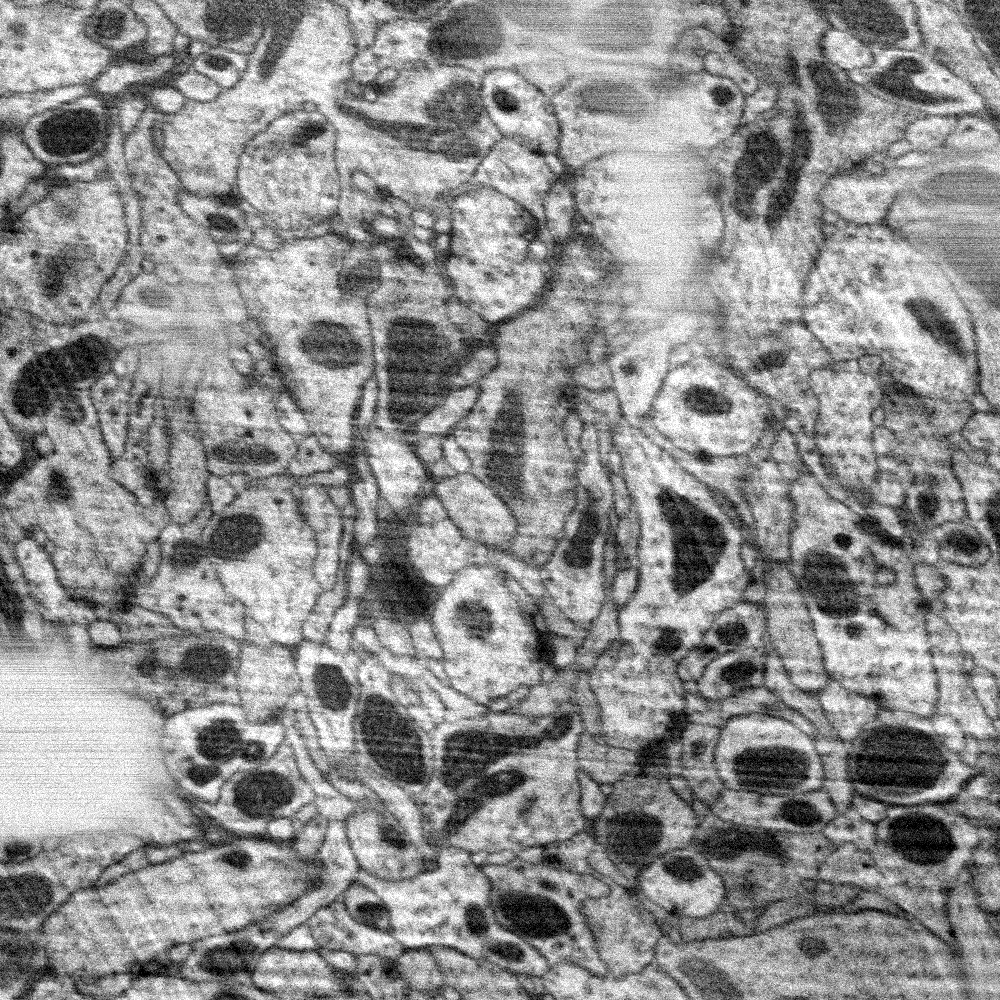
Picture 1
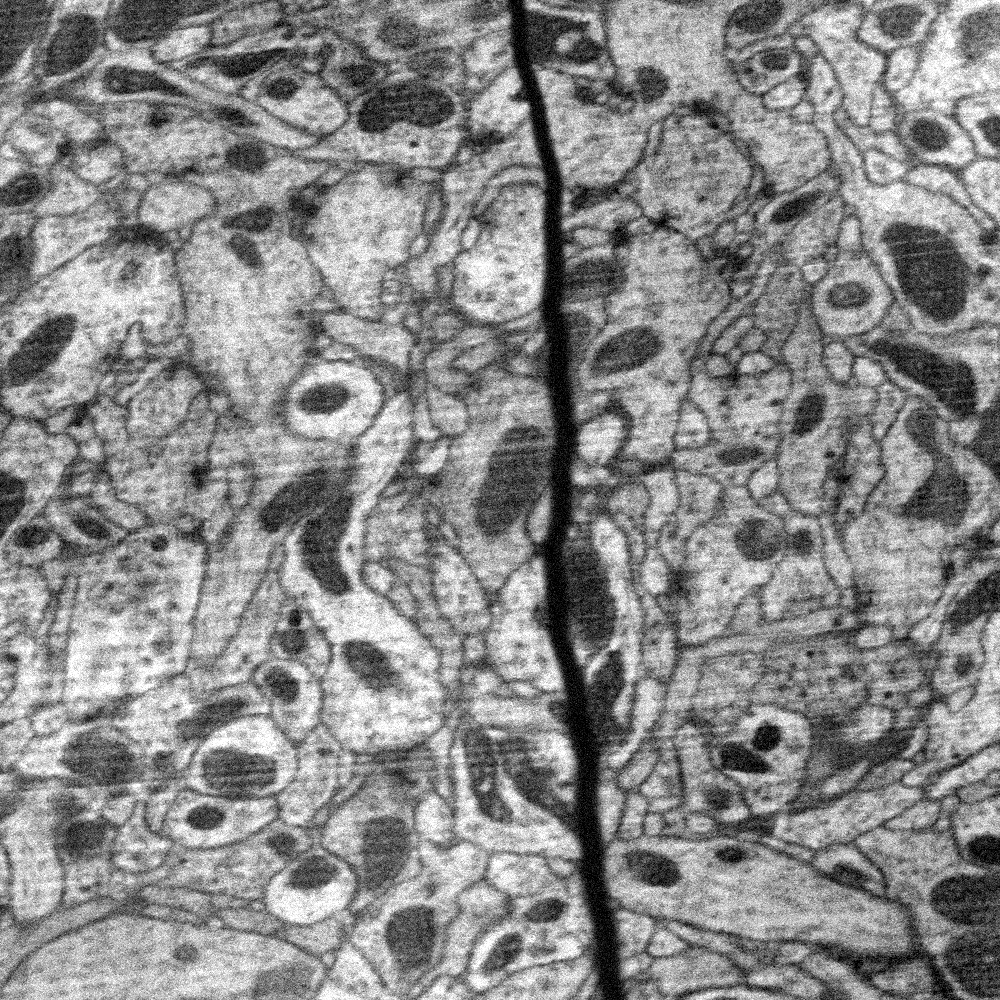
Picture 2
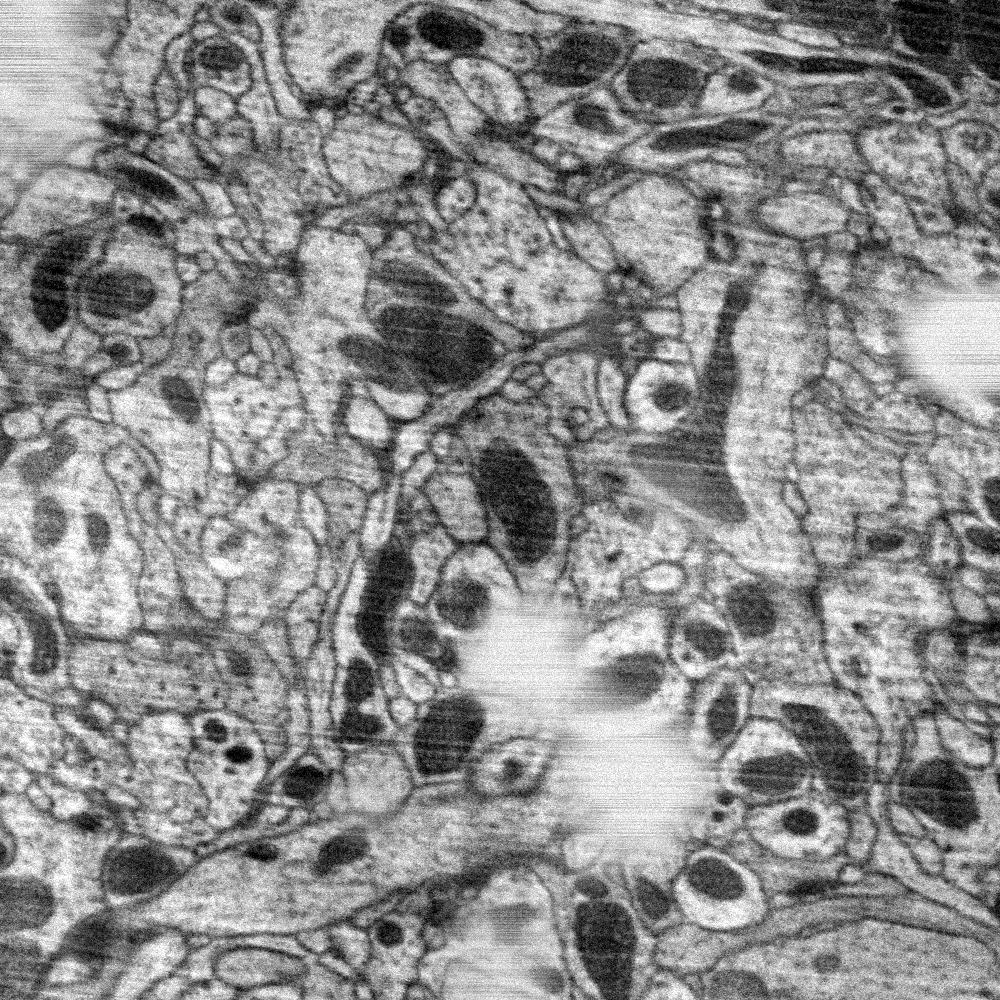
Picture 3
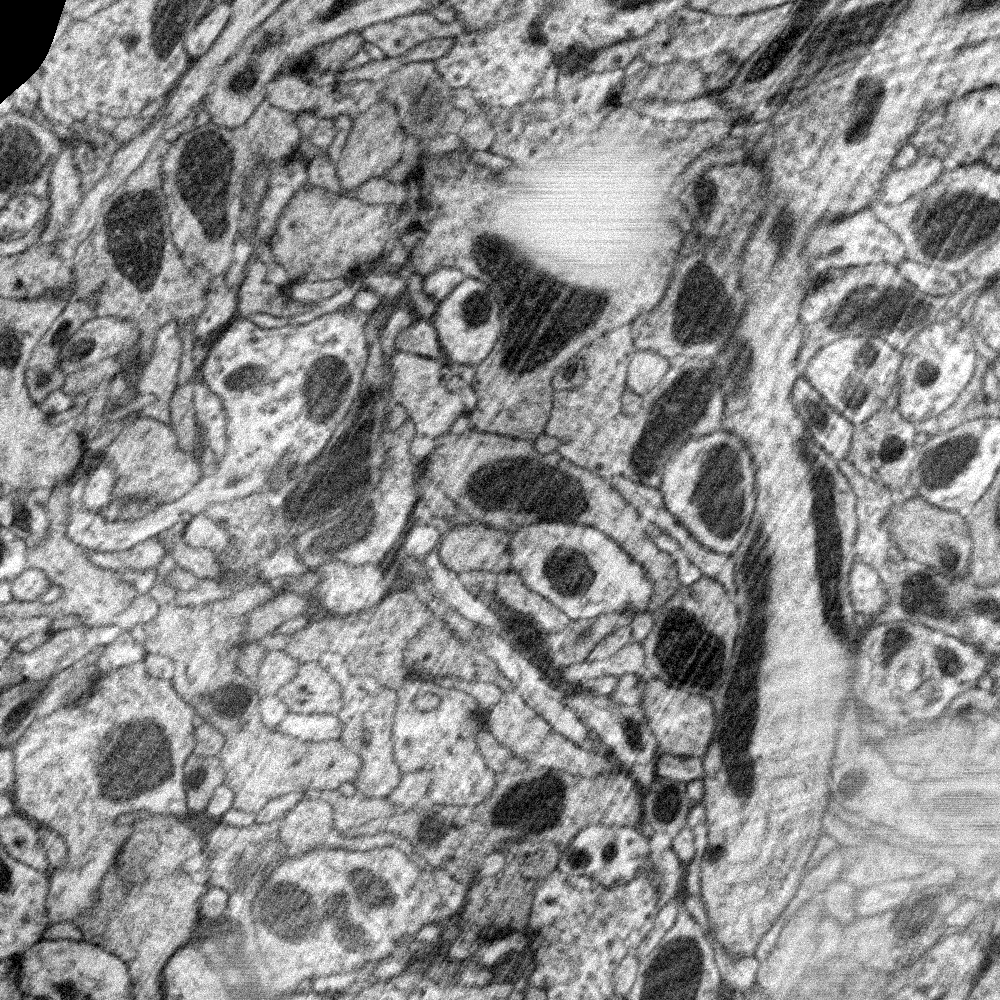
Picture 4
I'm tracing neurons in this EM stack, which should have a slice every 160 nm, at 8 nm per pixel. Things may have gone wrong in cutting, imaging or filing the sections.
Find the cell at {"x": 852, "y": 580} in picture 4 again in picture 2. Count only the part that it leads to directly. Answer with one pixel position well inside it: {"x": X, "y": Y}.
{"x": 432, "y": 817}

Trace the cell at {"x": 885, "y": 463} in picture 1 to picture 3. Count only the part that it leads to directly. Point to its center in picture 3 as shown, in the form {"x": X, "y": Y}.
{"x": 900, "y": 412}

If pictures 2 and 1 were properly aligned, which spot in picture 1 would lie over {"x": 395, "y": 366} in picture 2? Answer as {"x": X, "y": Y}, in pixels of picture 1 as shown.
{"x": 622, "y": 367}

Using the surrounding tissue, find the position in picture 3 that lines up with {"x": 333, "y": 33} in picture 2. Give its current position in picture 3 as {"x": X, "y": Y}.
{"x": 678, "y": 34}

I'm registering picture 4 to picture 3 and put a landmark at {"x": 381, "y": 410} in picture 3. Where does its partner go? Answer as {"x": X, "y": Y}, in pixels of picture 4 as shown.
{"x": 367, "y": 568}

